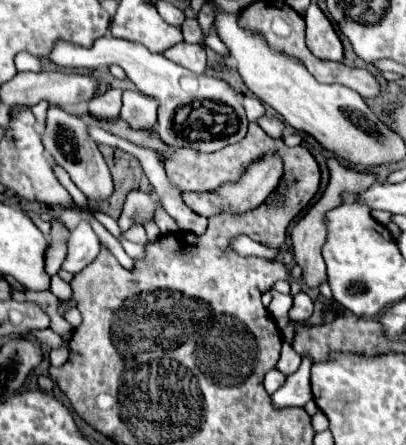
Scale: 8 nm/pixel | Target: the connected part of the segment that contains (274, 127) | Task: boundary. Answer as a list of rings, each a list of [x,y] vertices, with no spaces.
[[[261,116],[257,120],[257,124],[271,136],[271,138],[281,138],[283,136],[283,130],[285,130],[285,124],[283,120],[279,118],[269,118],[269,116]]]

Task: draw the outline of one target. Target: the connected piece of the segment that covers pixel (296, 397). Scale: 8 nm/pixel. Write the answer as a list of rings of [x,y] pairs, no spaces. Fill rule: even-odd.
[[[303,357],[300,365],[299,370],[291,374],[277,392],[273,392],[273,402],[279,408],[305,406],[309,400],[313,400],[311,384],[309,384],[309,366],[305,366],[311,365],[310,358]]]

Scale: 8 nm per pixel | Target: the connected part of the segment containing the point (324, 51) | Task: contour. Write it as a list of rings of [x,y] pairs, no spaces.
[[[317,2],[309,4],[305,14],[305,24],[307,24],[307,46],[315,56],[319,56],[321,60],[343,62],[345,58],[343,42],[335,32],[331,20],[317,6]]]

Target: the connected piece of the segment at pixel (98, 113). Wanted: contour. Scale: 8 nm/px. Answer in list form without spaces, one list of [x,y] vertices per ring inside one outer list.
[[[107,90],[89,102],[89,112],[99,120],[109,120],[121,112],[121,90]]]

